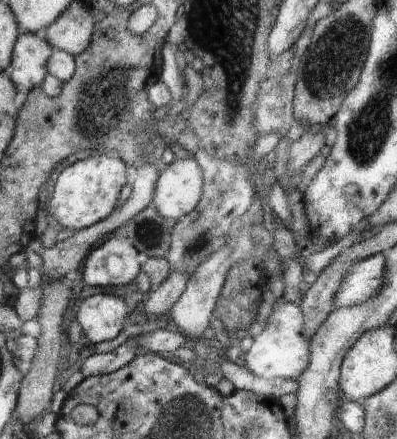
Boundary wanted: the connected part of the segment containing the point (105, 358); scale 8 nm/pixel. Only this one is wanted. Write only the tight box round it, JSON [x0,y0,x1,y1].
[80,338,140,378]

